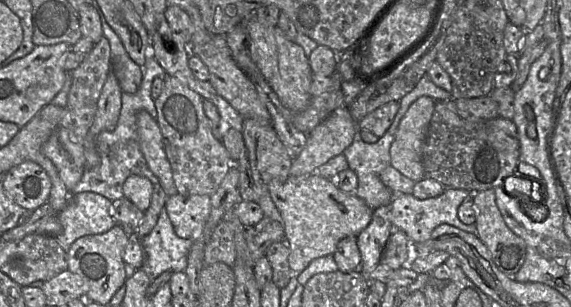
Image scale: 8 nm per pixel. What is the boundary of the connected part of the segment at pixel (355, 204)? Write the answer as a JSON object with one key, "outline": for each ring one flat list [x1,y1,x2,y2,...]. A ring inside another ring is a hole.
{"outline":[[318,173,291,177,278,186,269,186,270,196,282,218,285,243,289,248,288,264,292,272,300,273,314,259,333,255,338,242,347,236,356,236,364,230,372,219,371,209,355,193,340,190,334,180,326,179]]}

